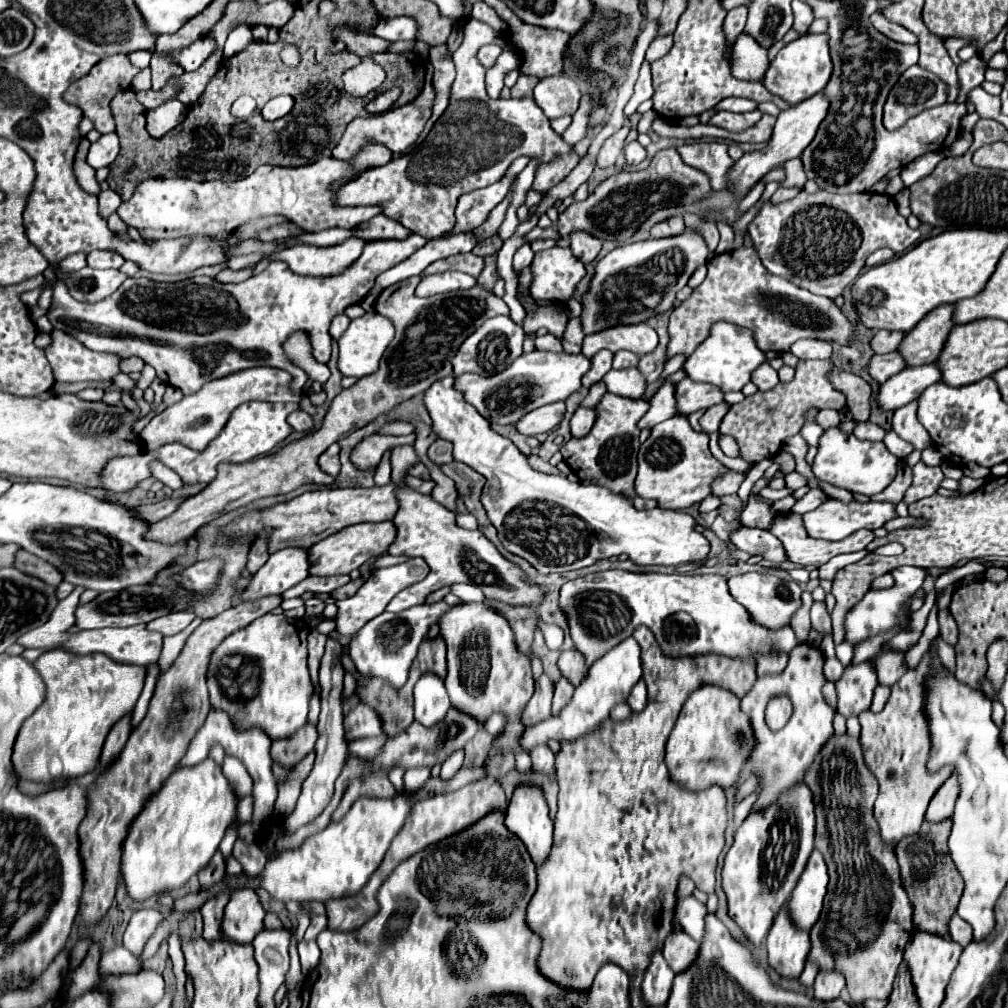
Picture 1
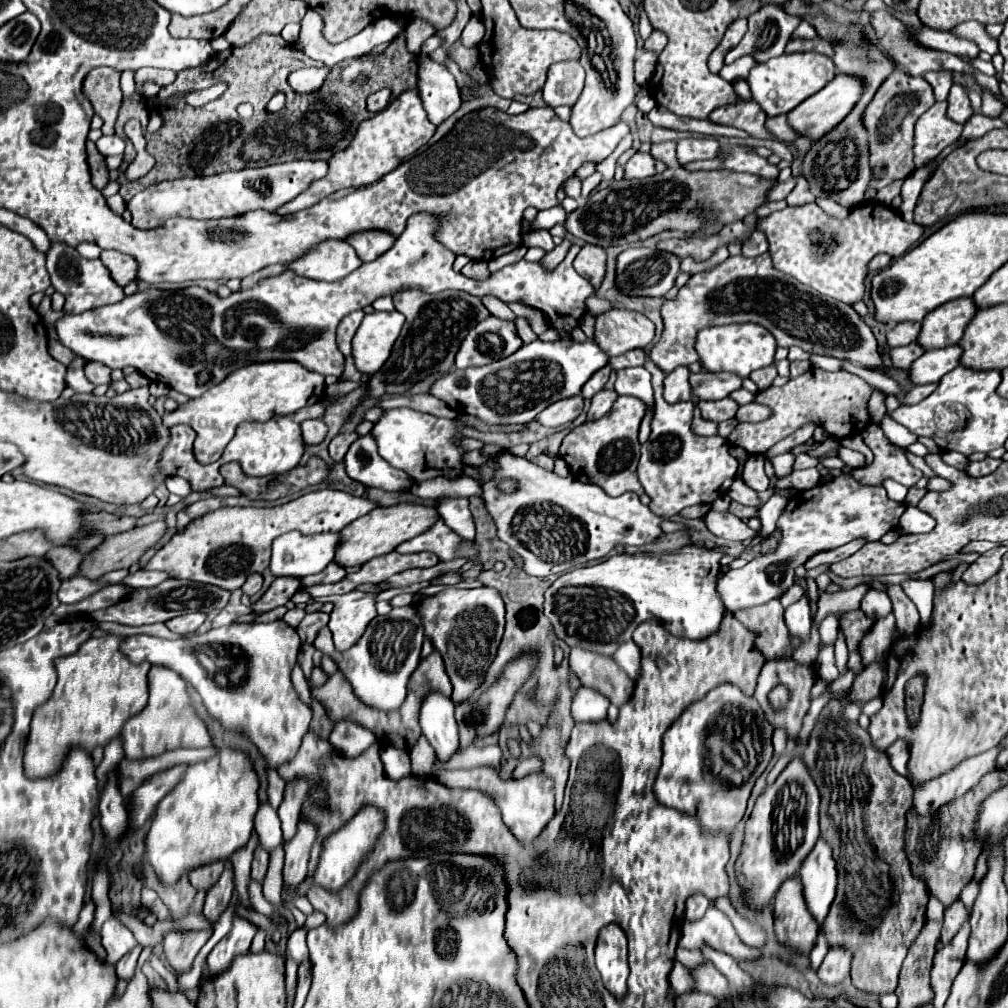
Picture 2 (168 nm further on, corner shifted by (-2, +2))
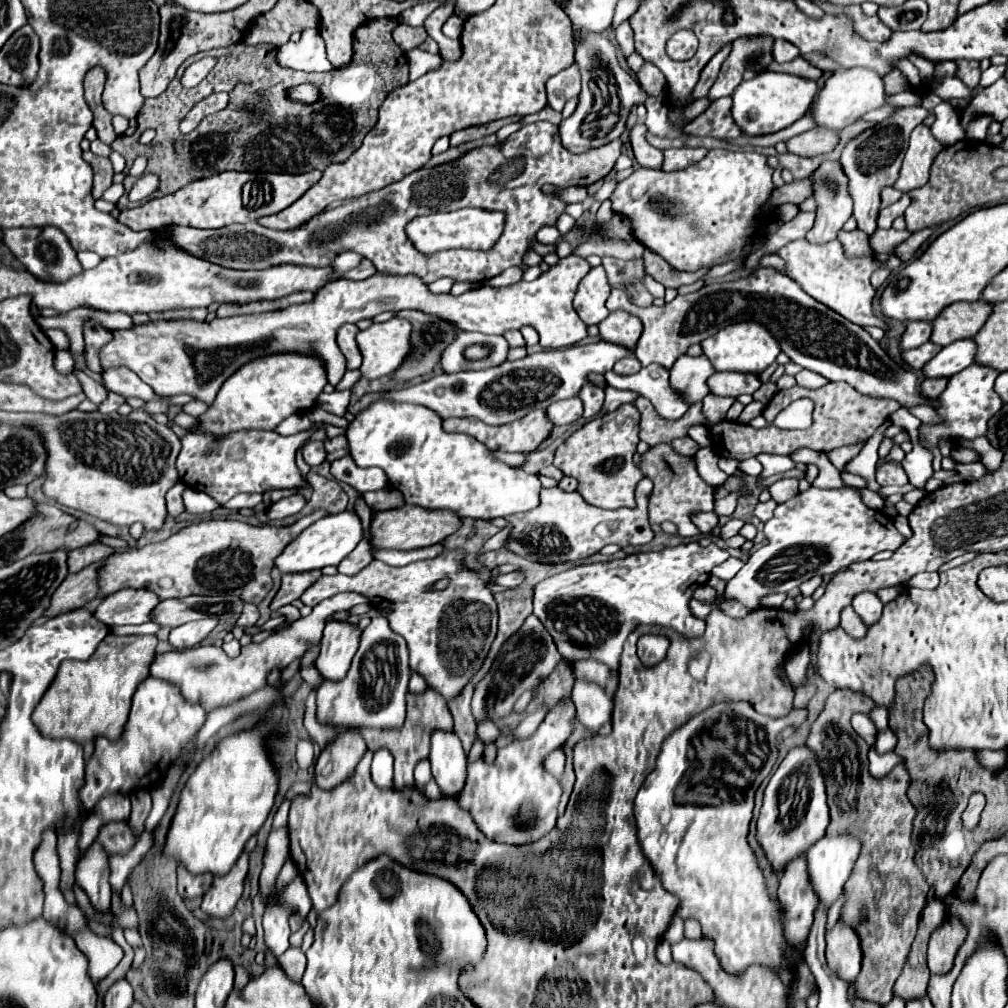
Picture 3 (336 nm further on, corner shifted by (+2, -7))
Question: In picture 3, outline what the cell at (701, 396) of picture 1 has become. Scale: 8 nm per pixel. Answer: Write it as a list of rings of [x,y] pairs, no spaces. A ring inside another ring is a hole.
[[[732,371],[714,373],[708,381],[708,389],[718,397],[740,397],[742,393],[754,393],[762,383],[758,375],[734,375]]]

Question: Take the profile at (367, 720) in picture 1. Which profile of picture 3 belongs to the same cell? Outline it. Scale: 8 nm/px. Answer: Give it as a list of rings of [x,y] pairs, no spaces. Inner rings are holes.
[[[344,731],[340,733],[334,741],[330,741],[318,761],[316,761],[316,781],[322,789],[336,787],[338,783],[346,781],[362,755],[366,753],[366,743],[364,739],[354,733],[354,731]]]

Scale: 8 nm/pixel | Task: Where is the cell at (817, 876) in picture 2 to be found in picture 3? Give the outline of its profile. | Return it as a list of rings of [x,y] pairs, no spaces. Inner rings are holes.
[[[832,835],[832,837],[822,837],[814,847],[808,849],[806,853],[806,863],[808,863],[808,873],[812,881],[812,889],[818,895],[818,907],[832,907],[836,899],[842,895],[842,887],[850,875],[850,867],[854,865],[854,859],[858,857],[860,851],[860,841],[848,835]]]

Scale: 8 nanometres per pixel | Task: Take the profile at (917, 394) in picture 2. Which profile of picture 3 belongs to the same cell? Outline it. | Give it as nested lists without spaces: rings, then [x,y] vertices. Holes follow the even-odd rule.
[[[924,379],[924,383],[920,385],[920,393],[926,397],[926,399],[938,399],[938,395],[944,391],[948,379]]]

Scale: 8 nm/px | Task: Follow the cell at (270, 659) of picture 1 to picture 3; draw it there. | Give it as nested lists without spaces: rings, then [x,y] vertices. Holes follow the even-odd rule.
[[[340,593],[336,597],[330,597],[313,607],[310,615],[294,621],[288,629],[276,631],[260,643],[250,641],[246,647],[242,647],[242,653],[238,657],[228,657],[220,647],[214,647],[214,645],[172,649],[166,653],[156,653],[154,661],[150,665],[150,675],[170,681],[172,685],[180,687],[182,695],[188,701],[202,705],[204,711],[210,713],[216,707],[232,705],[238,699],[244,699],[250,693],[266,687],[268,673],[272,669],[284,669],[296,657],[304,657],[306,649],[311,644],[320,645],[328,615],[332,615],[334,611],[340,611],[340,609],[352,609],[360,603],[370,603],[370,599],[366,599],[360,593]]]

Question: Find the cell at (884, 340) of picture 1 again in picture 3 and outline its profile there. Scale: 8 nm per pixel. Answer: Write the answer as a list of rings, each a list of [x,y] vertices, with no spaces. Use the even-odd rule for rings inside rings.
[[[908,323],[906,331],[904,331],[902,339],[900,339],[900,351],[920,347],[922,343],[926,343],[930,339],[930,333],[932,333],[930,323]]]

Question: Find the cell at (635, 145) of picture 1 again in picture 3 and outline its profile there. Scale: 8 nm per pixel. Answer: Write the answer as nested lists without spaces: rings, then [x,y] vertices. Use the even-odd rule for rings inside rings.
[[[710,149],[702,161],[682,171],[664,173],[662,169],[640,167],[618,183],[610,199],[614,211],[632,219],[634,237],[644,247],[664,257],[678,271],[694,271],[700,267],[710,267],[714,263],[724,263],[728,259],[740,257],[744,245],[752,237],[764,235],[764,225],[772,219],[772,215],[766,215],[762,211],[762,205],[774,189],[772,173],[774,169],[766,165],[766,155]]]

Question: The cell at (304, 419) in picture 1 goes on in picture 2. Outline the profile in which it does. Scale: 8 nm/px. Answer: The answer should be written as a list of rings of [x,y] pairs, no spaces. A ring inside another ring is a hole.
[[[306,420],[302,424],[302,432],[306,444],[320,444],[328,434],[328,426],[322,420]]]

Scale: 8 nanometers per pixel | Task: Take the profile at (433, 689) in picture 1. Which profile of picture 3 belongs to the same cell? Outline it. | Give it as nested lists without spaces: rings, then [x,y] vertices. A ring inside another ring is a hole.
[[[434,729],[430,735],[432,775],[444,795],[458,795],[466,781],[466,753],[454,731]]]

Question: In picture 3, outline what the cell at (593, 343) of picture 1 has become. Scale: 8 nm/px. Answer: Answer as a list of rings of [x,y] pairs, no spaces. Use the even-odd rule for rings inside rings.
[[[612,311],[598,327],[602,341],[622,345],[628,351],[634,351],[642,335],[642,321],[626,311]]]

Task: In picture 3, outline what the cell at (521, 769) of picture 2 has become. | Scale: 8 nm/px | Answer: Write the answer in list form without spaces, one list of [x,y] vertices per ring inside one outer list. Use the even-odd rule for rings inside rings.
[[[556,749],[556,751],[552,751],[550,755],[544,757],[544,769],[546,769],[550,775],[560,777],[560,773],[562,773],[562,769],[564,769],[564,761],[566,761],[566,757],[564,757],[562,749]]]

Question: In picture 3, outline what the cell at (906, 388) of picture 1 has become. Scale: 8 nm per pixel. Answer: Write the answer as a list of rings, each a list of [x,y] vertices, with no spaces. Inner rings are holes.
[[[972,339],[946,345],[946,347],[942,347],[942,351],[936,357],[932,357],[924,365],[922,373],[928,379],[940,379],[940,377],[948,379],[948,377],[956,375],[958,371],[966,369],[968,365],[972,365],[974,353],[976,353],[976,343],[972,343]]]

